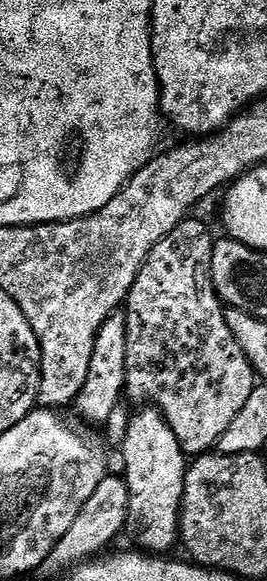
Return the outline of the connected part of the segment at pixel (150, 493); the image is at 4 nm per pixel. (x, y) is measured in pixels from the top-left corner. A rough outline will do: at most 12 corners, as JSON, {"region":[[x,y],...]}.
{"region":[[139,408],[120,452],[139,550],[179,544],[188,455]]}

